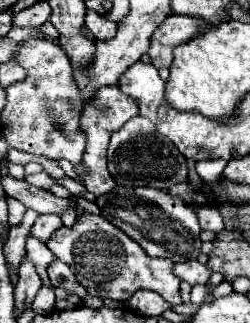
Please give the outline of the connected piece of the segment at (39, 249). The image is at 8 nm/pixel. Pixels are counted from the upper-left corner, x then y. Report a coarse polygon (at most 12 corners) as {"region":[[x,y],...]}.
{"region":[[27,235],[27,257],[48,286],[47,265],[55,261],[45,243]]}

